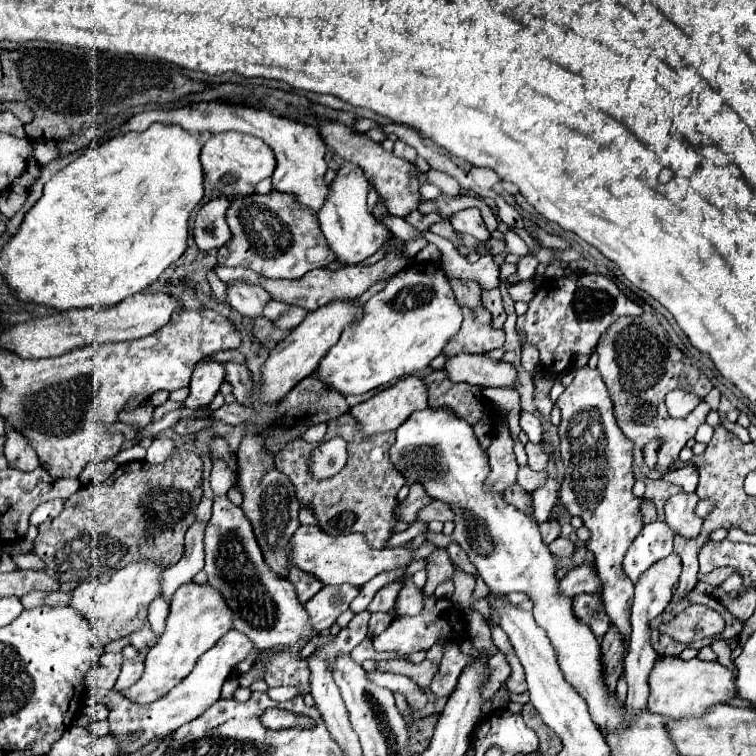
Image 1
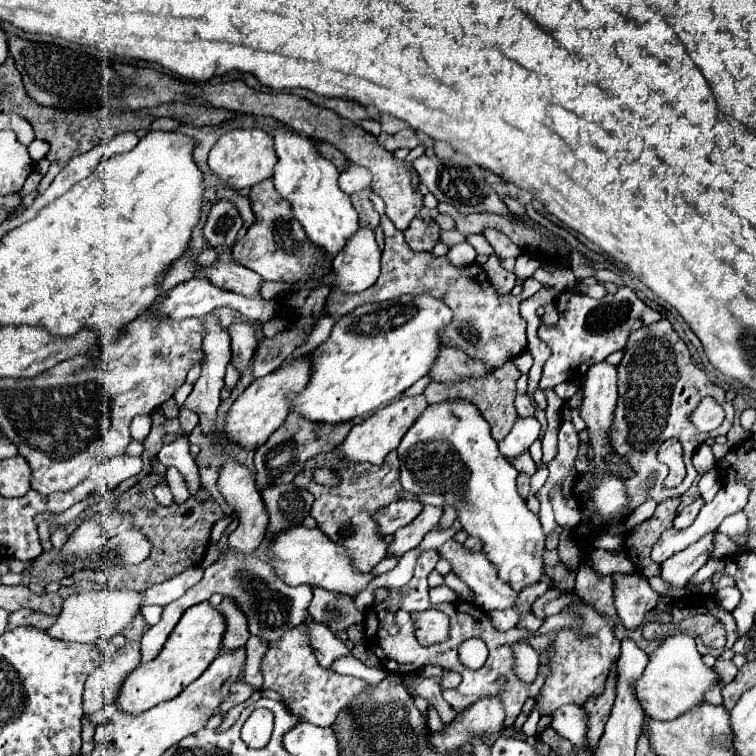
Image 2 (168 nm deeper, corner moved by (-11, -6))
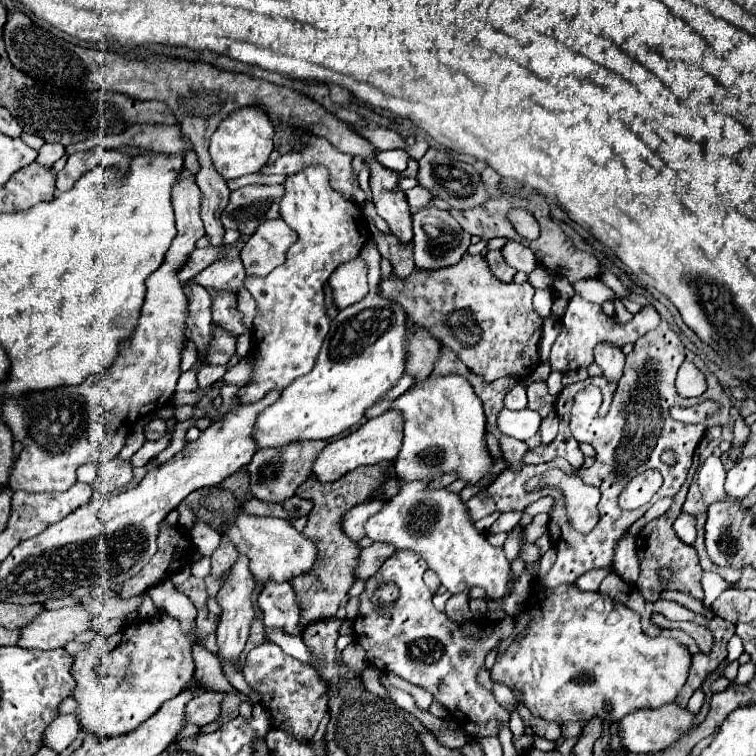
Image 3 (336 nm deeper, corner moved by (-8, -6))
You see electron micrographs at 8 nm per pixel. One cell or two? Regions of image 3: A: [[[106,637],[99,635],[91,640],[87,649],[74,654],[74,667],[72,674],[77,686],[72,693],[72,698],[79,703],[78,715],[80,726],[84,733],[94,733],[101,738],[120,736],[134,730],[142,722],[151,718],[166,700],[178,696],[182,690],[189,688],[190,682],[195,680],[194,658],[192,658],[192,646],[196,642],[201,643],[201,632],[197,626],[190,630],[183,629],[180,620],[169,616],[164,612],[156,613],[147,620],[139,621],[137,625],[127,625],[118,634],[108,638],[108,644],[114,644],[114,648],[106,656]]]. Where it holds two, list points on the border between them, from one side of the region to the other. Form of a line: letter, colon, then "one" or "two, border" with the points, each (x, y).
A: one

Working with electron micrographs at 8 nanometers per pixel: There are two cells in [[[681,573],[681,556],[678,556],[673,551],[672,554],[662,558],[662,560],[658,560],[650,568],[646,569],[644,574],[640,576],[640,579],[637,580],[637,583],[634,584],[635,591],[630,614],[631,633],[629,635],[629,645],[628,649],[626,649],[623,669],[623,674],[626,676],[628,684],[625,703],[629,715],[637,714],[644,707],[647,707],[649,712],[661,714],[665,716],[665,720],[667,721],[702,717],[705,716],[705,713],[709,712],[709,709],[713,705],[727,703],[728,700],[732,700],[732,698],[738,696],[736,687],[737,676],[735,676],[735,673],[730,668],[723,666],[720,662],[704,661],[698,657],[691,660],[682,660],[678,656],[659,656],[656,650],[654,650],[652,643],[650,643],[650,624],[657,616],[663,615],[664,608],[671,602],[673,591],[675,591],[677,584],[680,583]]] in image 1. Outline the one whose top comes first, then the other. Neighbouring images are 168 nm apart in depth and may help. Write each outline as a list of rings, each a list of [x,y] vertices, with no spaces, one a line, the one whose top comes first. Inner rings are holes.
[[[672,552],[669,556],[658,560],[652,564],[650,568],[646,569],[644,574],[640,576],[637,583],[634,584],[634,597],[631,603],[631,633],[629,635],[629,645],[626,649],[624,659],[623,674],[626,676],[628,684],[628,692],[626,696],[626,707],[629,715],[634,715],[640,710],[647,707],[647,700],[649,696],[649,676],[652,672],[656,660],[659,658],[656,650],[654,650],[652,643],[650,643],[651,631],[650,624],[659,615],[663,615],[666,606],[671,602],[673,591],[680,583],[682,573],[681,556],[676,552]]]
[[[661,655],[651,670],[647,710],[665,716],[667,721],[705,716],[713,705],[727,703],[738,696],[737,676],[717,661],[704,661],[698,657],[682,660],[678,656]]]

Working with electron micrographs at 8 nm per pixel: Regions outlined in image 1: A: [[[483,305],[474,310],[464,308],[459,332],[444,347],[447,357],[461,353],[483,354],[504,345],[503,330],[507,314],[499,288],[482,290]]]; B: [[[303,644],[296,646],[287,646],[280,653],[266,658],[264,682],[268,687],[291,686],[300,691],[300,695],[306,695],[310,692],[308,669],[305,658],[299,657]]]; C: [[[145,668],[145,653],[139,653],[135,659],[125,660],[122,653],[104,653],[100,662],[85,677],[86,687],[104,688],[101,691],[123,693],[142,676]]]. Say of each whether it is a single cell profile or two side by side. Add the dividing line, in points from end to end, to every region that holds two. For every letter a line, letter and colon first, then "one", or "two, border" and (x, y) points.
A: two, border (483, 305), (491, 316), (491, 325), (502, 329)
B: one
C: two, border (125, 660), (113, 683), (113, 690)

